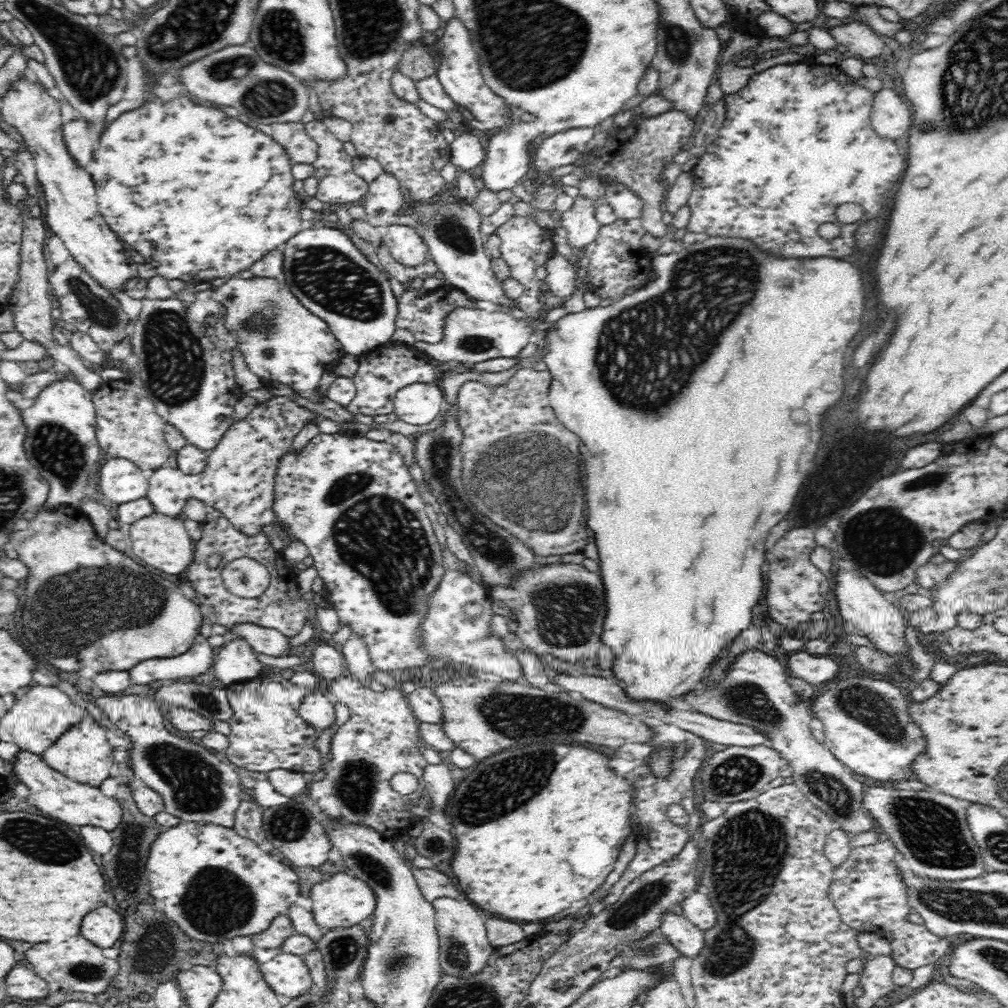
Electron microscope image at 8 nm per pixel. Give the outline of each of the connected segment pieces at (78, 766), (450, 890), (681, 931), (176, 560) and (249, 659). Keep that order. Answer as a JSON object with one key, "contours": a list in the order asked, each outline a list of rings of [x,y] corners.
{"contours":[[[[82,717],[66,730],[66,733],[62,734],[42,756],[48,766],[64,774],[67,778],[99,787],[100,782],[113,775],[111,770],[112,765],[115,764],[113,750],[106,738],[106,728],[96,724],[92,718]]],[[[435,867],[428,870],[412,870],[420,892],[428,902],[440,898],[466,899],[466,893],[462,892],[459,884],[450,876],[436,870]]],[[[664,911],[661,914],[660,929],[668,935],[668,939],[674,943],[676,949],[680,950],[682,956],[694,958],[704,946],[703,930],[684,915]]],[[[158,511],[139,518],[126,527],[129,533],[130,554],[151,568],[157,568],[164,574],[183,576],[193,561],[194,542],[182,517],[171,517]]],[[[243,639],[227,641],[213,660],[212,670],[214,685],[223,688],[238,684],[239,682],[248,682],[260,675],[262,664],[254,656],[254,650]]]]}

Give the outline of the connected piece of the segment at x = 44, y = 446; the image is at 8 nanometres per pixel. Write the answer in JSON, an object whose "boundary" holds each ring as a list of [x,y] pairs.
{"boundary":[[[71,377],[54,379],[49,385],[33,399],[32,406],[20,411],[26,427],[26,456],[50,482],[50,494],[44,505],[78,507],[84,496],[88,496],[84,492],[88,486],[88,476],[96,470],[98,458],[101,457],[101,446],[95,437],[95,404],[91,399],[92,394]]]}

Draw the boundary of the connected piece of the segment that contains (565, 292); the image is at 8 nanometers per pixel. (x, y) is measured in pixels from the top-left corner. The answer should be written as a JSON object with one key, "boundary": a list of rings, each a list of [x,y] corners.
{"boundary":[[[555,250],[550,258],[546,259],[546,279],[544,280],[545,291],[551,296],[570,297],[576,288],[577,267],[575,262],[570,262]]]}

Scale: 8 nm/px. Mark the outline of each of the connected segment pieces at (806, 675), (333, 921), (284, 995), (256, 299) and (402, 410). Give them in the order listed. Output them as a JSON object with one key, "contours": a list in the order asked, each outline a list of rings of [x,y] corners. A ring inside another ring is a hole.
{"contours":[[[[794,651],[788,657],[788,673],[802,678],[816,686],[823,686],[827,680],[836,680],[838,662],[826,654],[813,655],[808,651]]],[[[347,871],[332,875],[330,880],[324,880],[311,889],[312,912],[318,925],[330,928],[352,927],[364,918],[371,918],[376,910],[376,893],[360,878],[349,875]]],[[[281,953],[260,964],[260,971],[266,983],[282,1000],[303,995],[313,987],[310,967],[302,955]]],[[[232,277],[225,286],[216,292],[209,289],[198,293],[197,301],[190,304],[187,311],[188,319],[197,324],[201,323],[203,326],[219,321],[221,317],[225,318],[226,327],[237,338],[239,350],[244,355],[246,364],[254,374],[261,378],[265,387],[274,380],[279,380],[291,386],[296,391],[295,394],[300,394],[303,398],[313,400],[313,402],[322,400],[322,394],[316,393],[316,386],[318,386],[322,374],[331,372],[335,362],[346,353],[341,347],[341,343],[337,342],[335,335],[330,331],[328,324],[304,307],[298,298],[290,292],[286,282],[280,283],[275,278],[256,277],[254,280],[246,280]],[[256,311],[264,313],[267,322],[273,326],[272,331],[268,331],[268,329],[266,331],[250,331],[246,327],[246,320]]],[[[440,379],[430,382],[413,382],[400,388],[393,400],[393,412],[397,418],[414,424],[432,422],[447,402]]]]}

